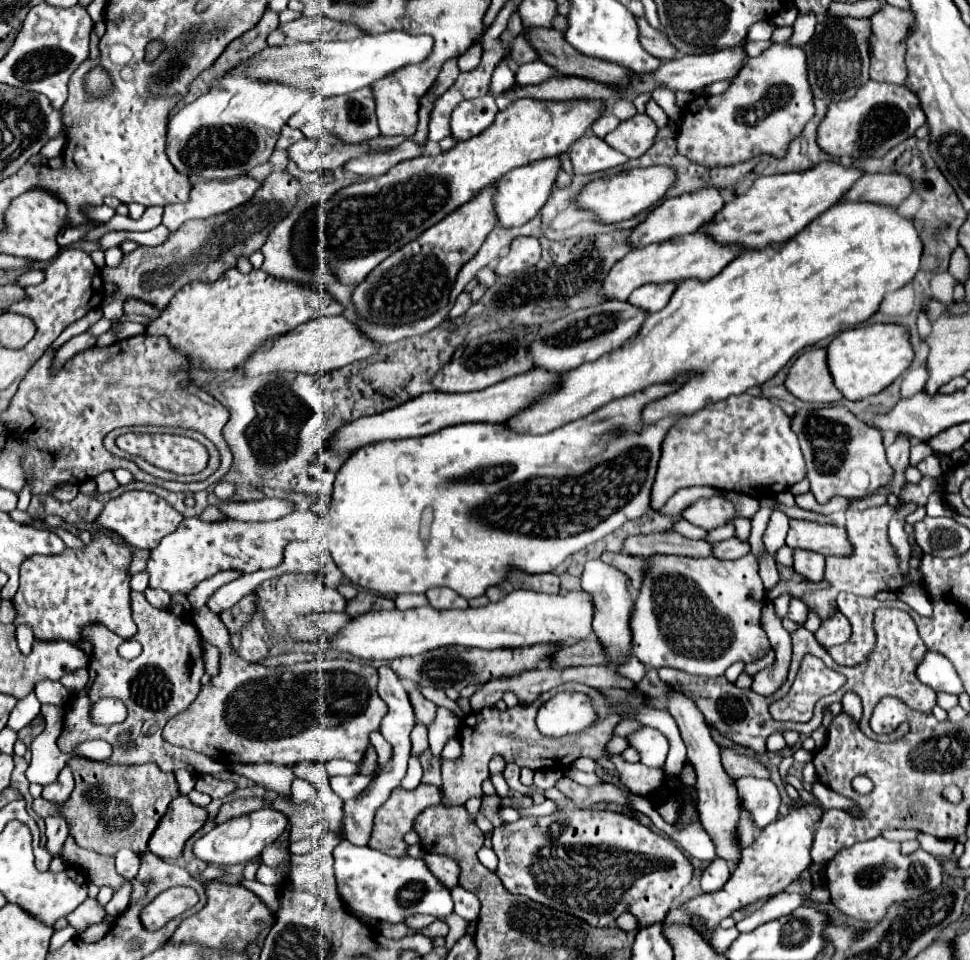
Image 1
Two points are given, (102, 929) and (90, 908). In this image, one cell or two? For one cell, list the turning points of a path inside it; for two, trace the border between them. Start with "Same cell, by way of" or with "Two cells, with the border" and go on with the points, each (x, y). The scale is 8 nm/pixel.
Two cells, with the border (80, 935), (84, 933), (91, 925), (103, 922)

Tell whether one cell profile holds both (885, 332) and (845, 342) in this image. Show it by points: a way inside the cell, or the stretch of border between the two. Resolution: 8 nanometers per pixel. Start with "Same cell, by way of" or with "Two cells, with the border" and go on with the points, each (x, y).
Same cell, by way of (866, 342)

